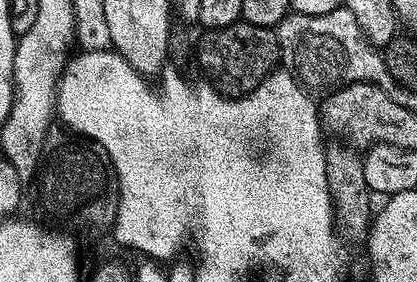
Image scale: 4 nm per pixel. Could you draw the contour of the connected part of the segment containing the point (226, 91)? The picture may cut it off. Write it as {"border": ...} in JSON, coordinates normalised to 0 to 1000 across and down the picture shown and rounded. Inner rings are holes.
{"border":[[[573,67],[559,74],[547,96],[499,103],[482,124],[487,131],[475,145],[475,216],[484,227],[487,252],[496,259],[492,270],[501,298],[542,344],[588,344],[631,280],[669,241],[676,184],[667,163],[667,121],[650,96],[614,96],[604,82]]]}

